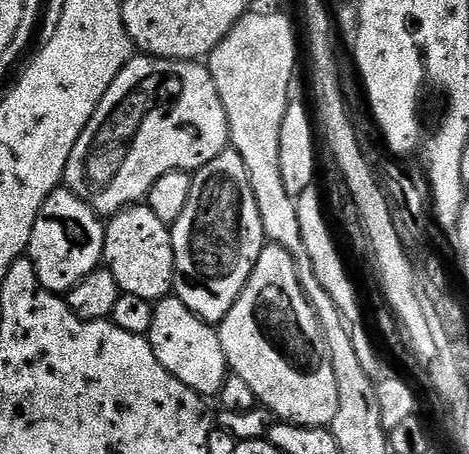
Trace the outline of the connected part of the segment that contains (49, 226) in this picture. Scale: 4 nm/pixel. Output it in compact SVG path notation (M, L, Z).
M67 186L54 189L38 210L26 253L42 287L57 294L67 294L75 284L82 282L82 278L101 267L104 230L101 217L89 204L82 202L82 198L75 196Z

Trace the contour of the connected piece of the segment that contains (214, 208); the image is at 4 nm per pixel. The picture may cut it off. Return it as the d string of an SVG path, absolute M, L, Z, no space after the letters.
M224 149L218 158L206 162L206 166L191 173L190 198L186 198L186 210L171 225L172 245L174 246L174 266L176 276L172 279L174 294L193 314L213 326L234 306L242 294L246 282L256 265L258 254L263 250L266 237L258 206L254 202L254 190L250 190L250 178L246 174L246 162L232 149Z

